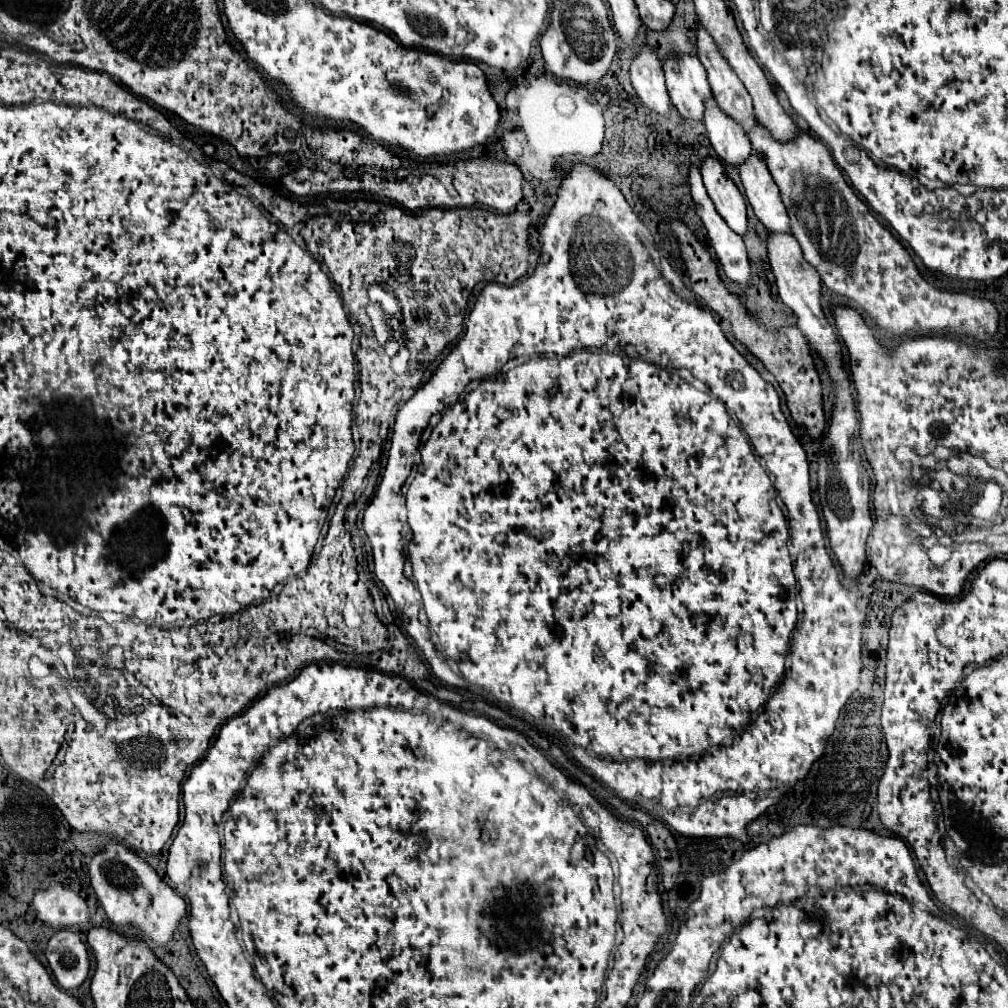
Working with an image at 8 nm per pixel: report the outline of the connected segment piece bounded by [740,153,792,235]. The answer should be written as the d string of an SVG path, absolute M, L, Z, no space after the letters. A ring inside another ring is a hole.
M750 155L750 163L742 167L740 179L744 185L744 193L758 217L758 221L770 233L786 233L792 235L790 217L786 205L780 197L780 189L774 183L766 163L754 155Z

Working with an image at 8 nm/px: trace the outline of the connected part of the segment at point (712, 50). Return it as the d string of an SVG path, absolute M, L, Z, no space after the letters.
M700 27L698 59L708 71L708 81L718 107L748 133L756 125L752 115L752 99L730 65L722 59L722 55L718 55L718 49L714 47L714 41L710 41L710 35L706 35L706 31L702 31Z

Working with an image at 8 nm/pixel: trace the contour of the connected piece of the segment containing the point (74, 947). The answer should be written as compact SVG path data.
M62 929L54 933L46 947L46 959L54 973L56 983L66 991L78 989L88 977L90 971L88 949L74 931Z

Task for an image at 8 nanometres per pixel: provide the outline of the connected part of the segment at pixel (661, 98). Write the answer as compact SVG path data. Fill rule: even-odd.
M642 47L636 53L636 57L632 59L632 67L630 67L630 79L644 107L664 117L670 115L672 103L670 103L668 89L664 83L662 63L658 61L652 49Z

